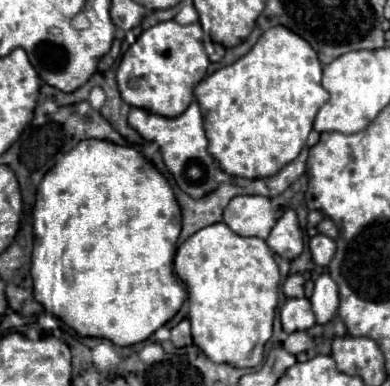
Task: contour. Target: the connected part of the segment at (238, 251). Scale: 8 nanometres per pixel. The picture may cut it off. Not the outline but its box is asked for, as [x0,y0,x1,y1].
[175,222,281,368]

